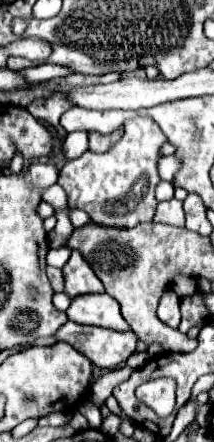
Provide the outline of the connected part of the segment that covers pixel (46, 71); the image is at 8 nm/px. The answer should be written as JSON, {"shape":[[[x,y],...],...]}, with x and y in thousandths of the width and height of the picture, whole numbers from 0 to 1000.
{"shape":[[[192,143],[154,156],[107,156],[107,170],[126,170],[126,179],[182,179],[182,183],[229,183],[257,174],[322,174],[350,161],[322,152],[276,152],[276,147],[238,147],[238,143]]]}

